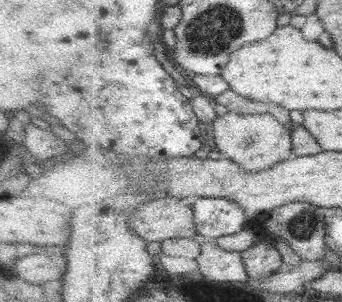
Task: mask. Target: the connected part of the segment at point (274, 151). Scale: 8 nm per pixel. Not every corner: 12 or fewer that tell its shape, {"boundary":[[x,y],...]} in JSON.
{"boundary":[[272,111],[227,113],[210,126],[223,157],[252,173],[294,156]]}

